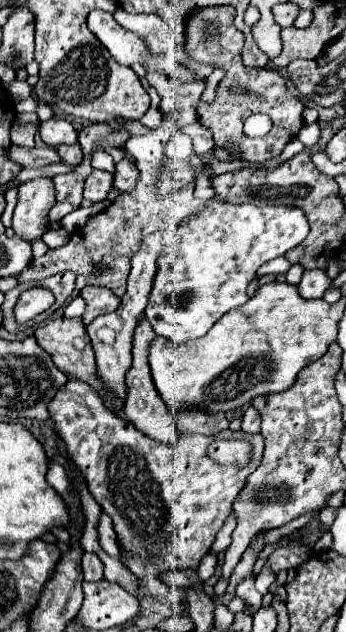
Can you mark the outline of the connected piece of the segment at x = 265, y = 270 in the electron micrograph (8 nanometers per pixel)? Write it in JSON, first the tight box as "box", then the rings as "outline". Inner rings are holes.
{"box":[258,256,290,276],"outline":[[[284,256],[282,258],[274,258],[274,260],[270,260],[270,262],[260,266],[258,276],[264,276],[264,274],[282,274],[282,272],[288,272],[288,268],[290,268],[290,262]]]}

